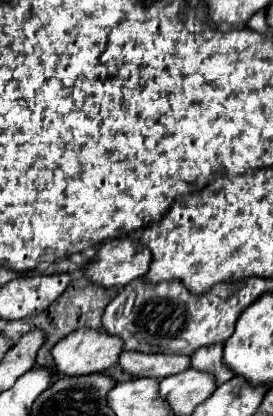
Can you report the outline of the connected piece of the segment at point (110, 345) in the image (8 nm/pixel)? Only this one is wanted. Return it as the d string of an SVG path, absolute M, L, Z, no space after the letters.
M78 328L52 348L54 368L64 376L104 372L116 364L122 344L118 336L108 336L104 330Z

